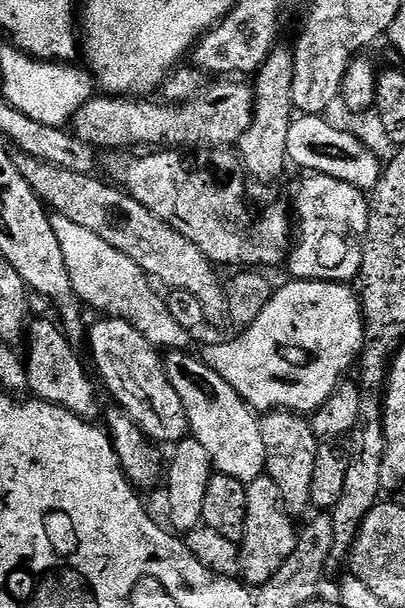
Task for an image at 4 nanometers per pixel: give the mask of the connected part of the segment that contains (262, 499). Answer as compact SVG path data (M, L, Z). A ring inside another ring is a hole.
M260 478L246 485L247 525L243 531L239 549L239 571L248 585L258 586L269 582L281 567L281 562L292 554L296 542L296 529L283 528L285 509L279 499L279 491L272 480Z

